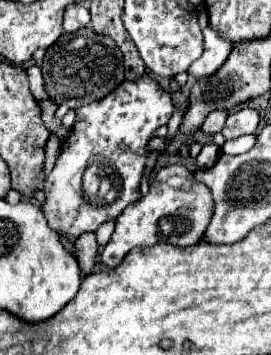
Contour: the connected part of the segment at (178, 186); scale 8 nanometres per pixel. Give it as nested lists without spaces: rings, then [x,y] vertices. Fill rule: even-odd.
[[[167,166],[161,170],[169,170],[169,182],[151,180],[149,194],[145,194],[135,204],[129,204],[123,214],[117,218],[115,232],[107,242],[101,262],[109,268],[115,268],[123,262],[127,252],[135,246],[155,246],[159,242],[173,244],[173,246],[193,246],[203,240],[207,224],[211,222],[213,214],[213,196],[203,182],[193,178],[193,172],[185,166]]]

